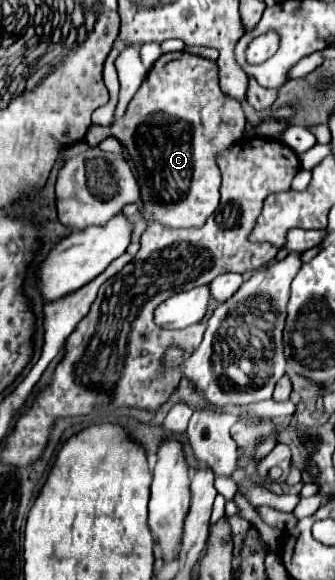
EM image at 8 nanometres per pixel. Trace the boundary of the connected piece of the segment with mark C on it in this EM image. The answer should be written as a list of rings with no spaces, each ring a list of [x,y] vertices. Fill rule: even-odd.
[[[186,51],[164,53],[154,67],[148,71],[144,83],[132,97],[126,115],[112,125],[90,125],[86,141],[96,147],[100,141],[114,137],[118,139],[136,169],[136,181],[140,187],[138,207],[148,223],[158,221],[164,227],[200,227],[220,203],[220,171],[216,165],[218,155],[232,147],[244,137],[246,117],[242,105],[232,97],[222,95],[218,87],[218,65],[216,61],[190,55]]]

